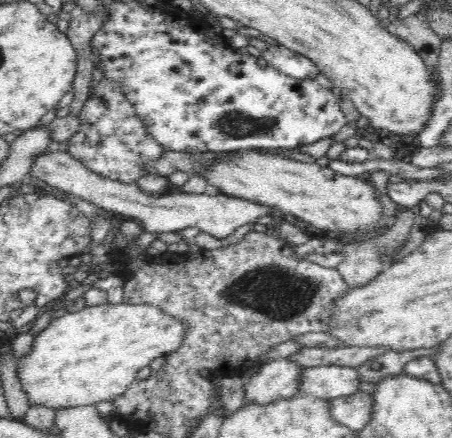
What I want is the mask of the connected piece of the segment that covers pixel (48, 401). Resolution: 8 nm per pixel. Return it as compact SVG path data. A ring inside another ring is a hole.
M107 303L85 307L54 319L34 336L30 352L22 356L17 364L18 378L30 405L44 405L58 410L112 401L128 390L141 369L150 367L156 358L166 358L170 352L176 352L182 346L184 336L186 327L180 319L151 304Z

